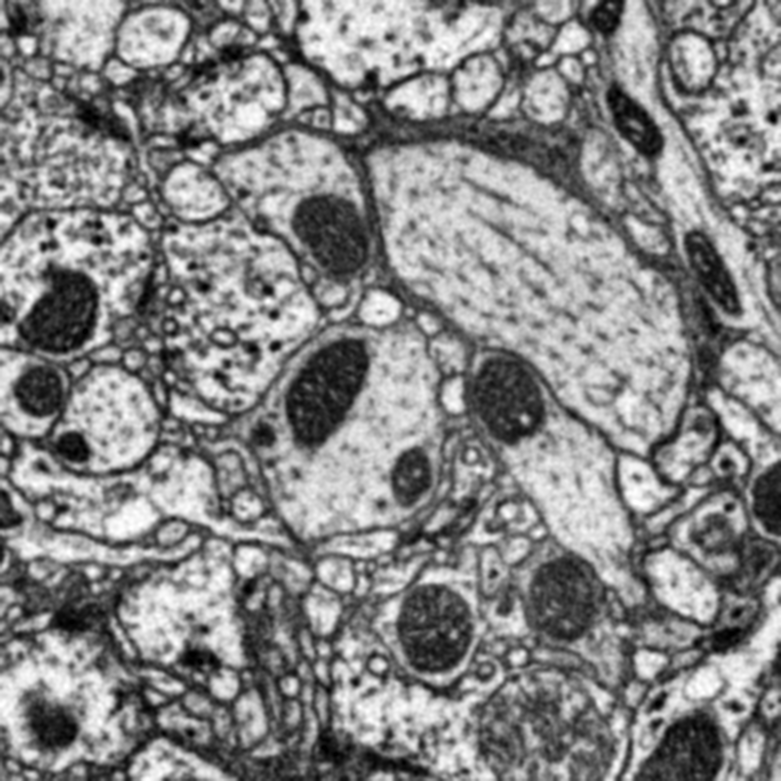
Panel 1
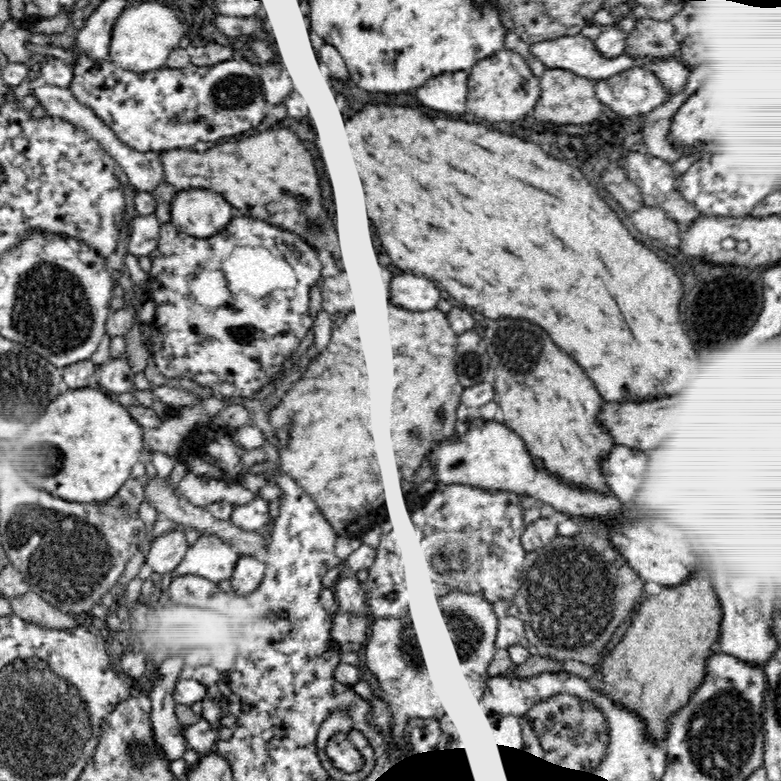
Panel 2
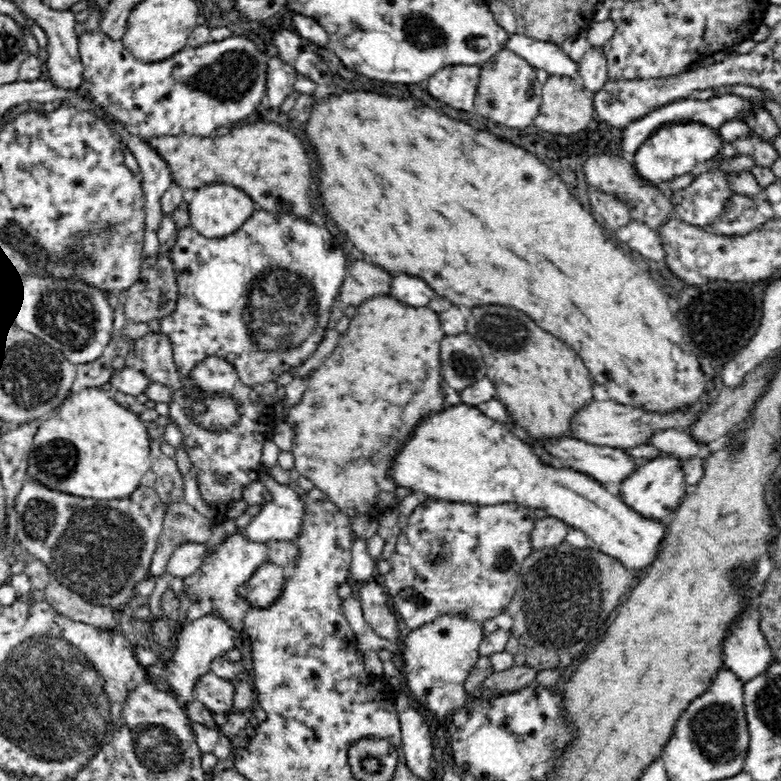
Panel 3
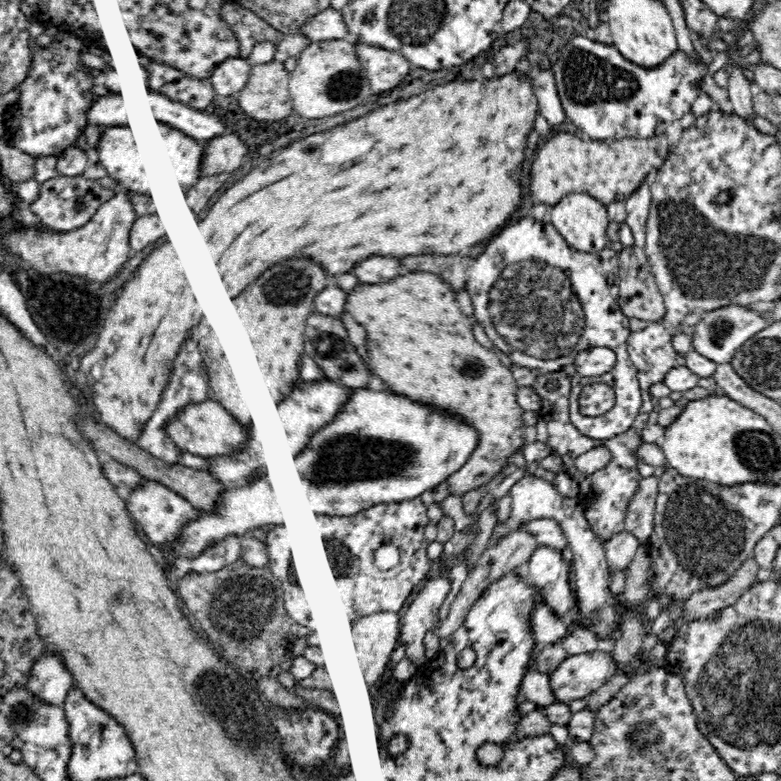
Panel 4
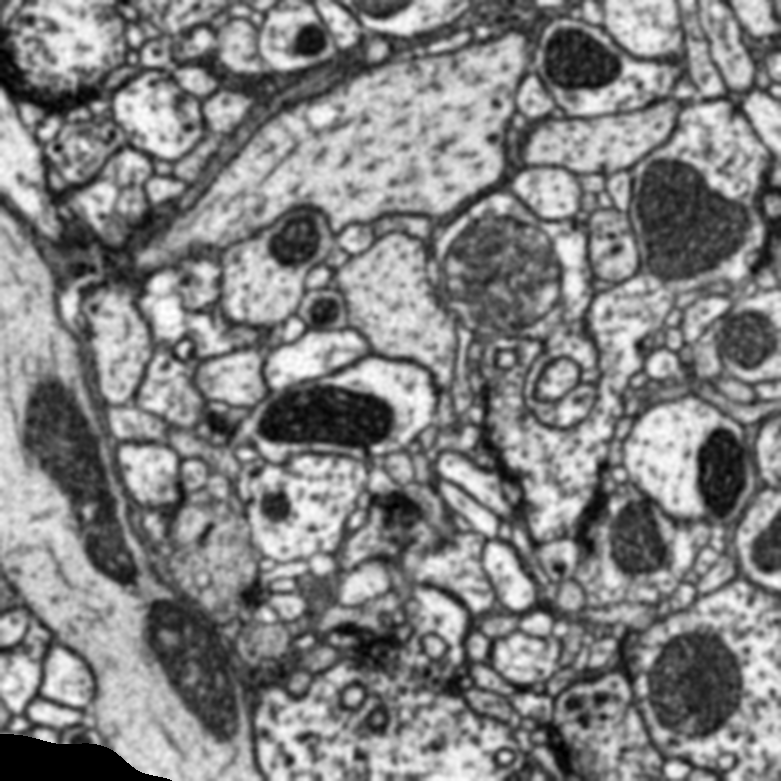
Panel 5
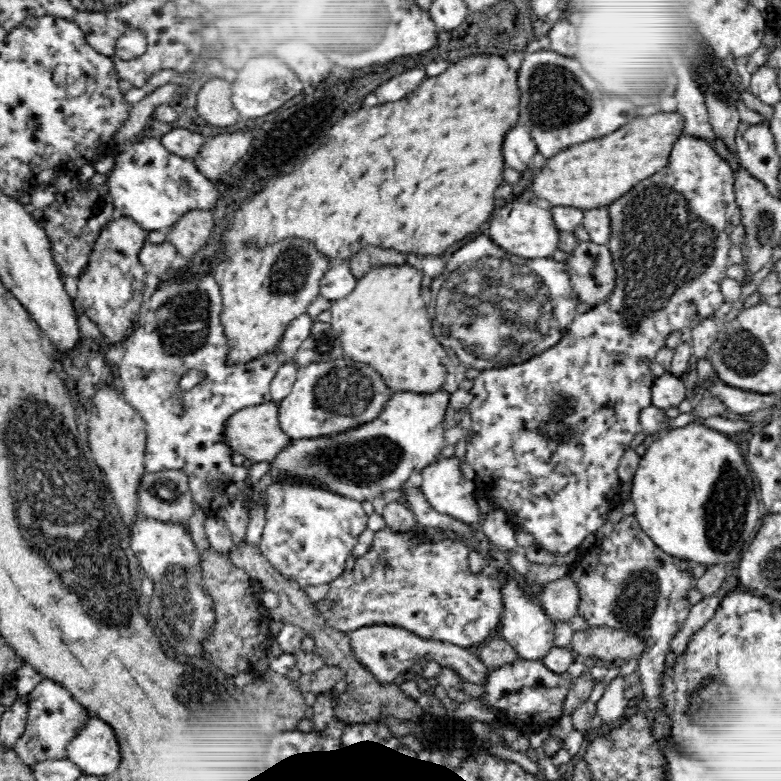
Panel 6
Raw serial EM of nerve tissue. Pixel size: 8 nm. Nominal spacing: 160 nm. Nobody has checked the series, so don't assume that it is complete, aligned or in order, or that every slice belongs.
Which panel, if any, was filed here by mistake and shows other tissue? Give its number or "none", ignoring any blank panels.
none

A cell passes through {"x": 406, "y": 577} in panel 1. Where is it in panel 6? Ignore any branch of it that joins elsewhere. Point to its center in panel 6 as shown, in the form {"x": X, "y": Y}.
{"x": 308, "y": 533}

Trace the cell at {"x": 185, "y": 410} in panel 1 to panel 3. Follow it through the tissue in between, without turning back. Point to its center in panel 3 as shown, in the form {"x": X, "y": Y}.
{"x": 315, "y": 700}

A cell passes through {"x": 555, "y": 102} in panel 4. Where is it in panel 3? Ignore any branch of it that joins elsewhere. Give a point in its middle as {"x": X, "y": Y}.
{"x": 280, "y": 80}

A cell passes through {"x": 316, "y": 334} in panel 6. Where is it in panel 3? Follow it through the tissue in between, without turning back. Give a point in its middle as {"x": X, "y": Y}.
{"x": 462, "y": 362}

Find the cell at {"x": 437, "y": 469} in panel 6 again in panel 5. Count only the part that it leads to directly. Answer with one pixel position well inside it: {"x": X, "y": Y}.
{"x": 484, "y": 486}

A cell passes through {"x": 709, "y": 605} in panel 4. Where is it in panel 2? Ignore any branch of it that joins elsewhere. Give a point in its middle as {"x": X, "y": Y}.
{"x": 31, "y": 607}

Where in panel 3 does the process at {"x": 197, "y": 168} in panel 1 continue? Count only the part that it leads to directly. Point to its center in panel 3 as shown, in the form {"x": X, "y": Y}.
{"x": 216, "y": 211}

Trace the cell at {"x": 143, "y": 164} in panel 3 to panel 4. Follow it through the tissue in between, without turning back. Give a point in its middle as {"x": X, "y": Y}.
{"x": 638, "y": 209}

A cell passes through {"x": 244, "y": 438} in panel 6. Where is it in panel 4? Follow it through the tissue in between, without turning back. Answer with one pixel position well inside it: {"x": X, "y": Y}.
{"x": 203, "y": 429}

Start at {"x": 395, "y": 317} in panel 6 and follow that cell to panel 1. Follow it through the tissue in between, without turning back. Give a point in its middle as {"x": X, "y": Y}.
{"x": 349, "y": 440}

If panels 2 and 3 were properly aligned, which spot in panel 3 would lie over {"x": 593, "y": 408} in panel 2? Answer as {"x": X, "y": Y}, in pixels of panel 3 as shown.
{"x": 591, "y": 410}

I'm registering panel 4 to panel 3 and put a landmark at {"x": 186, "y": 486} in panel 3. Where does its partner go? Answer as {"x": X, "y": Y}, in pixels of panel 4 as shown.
{"x": 631, "y": 465}

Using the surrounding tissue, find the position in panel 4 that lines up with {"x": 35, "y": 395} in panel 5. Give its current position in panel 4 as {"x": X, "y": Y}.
{"x": 49, "y": 459}

